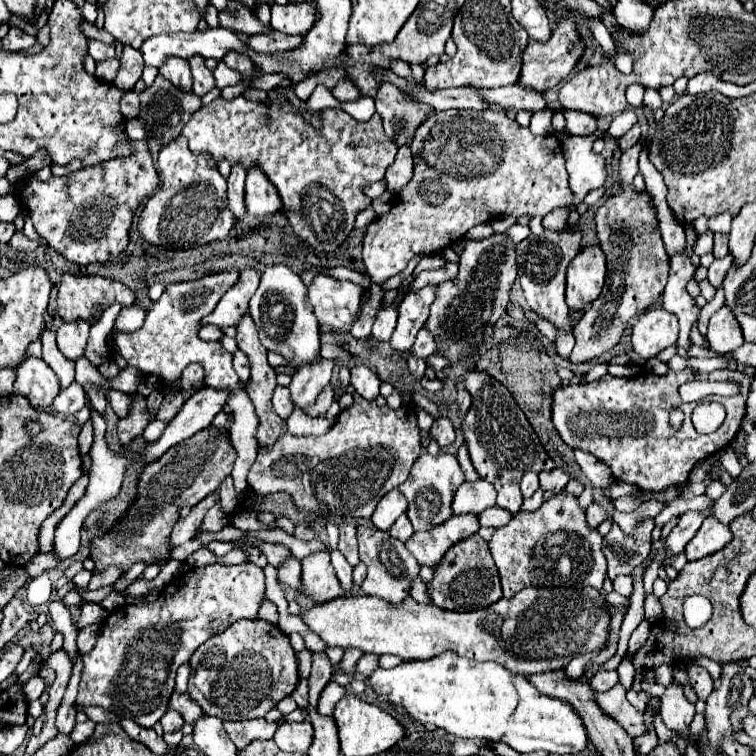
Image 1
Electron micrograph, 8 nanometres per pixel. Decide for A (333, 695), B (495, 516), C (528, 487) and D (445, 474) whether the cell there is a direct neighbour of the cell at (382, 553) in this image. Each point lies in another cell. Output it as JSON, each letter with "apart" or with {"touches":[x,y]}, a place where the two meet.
{"A":"apart","B":"apart","C":"apart","D":"apart"}

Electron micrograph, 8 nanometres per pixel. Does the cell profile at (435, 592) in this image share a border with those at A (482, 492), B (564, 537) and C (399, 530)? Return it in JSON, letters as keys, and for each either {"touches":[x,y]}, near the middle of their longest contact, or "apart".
{"A":"apart","B":{"touches":[497,568]},"C":"apart"}

